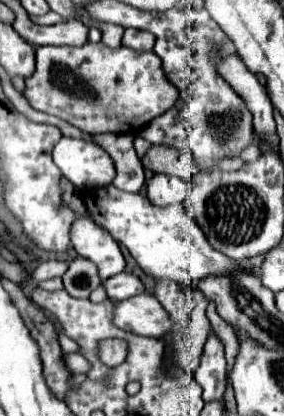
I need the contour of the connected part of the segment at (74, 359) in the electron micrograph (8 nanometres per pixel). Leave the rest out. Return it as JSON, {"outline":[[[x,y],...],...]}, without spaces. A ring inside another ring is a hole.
{"outline":[[[64,354],[64,362],[68,366],[70,372],[82,372],[82,374],[88,374],[90,370],[90,364],[86,358],[82,358],[82,354]]]}

